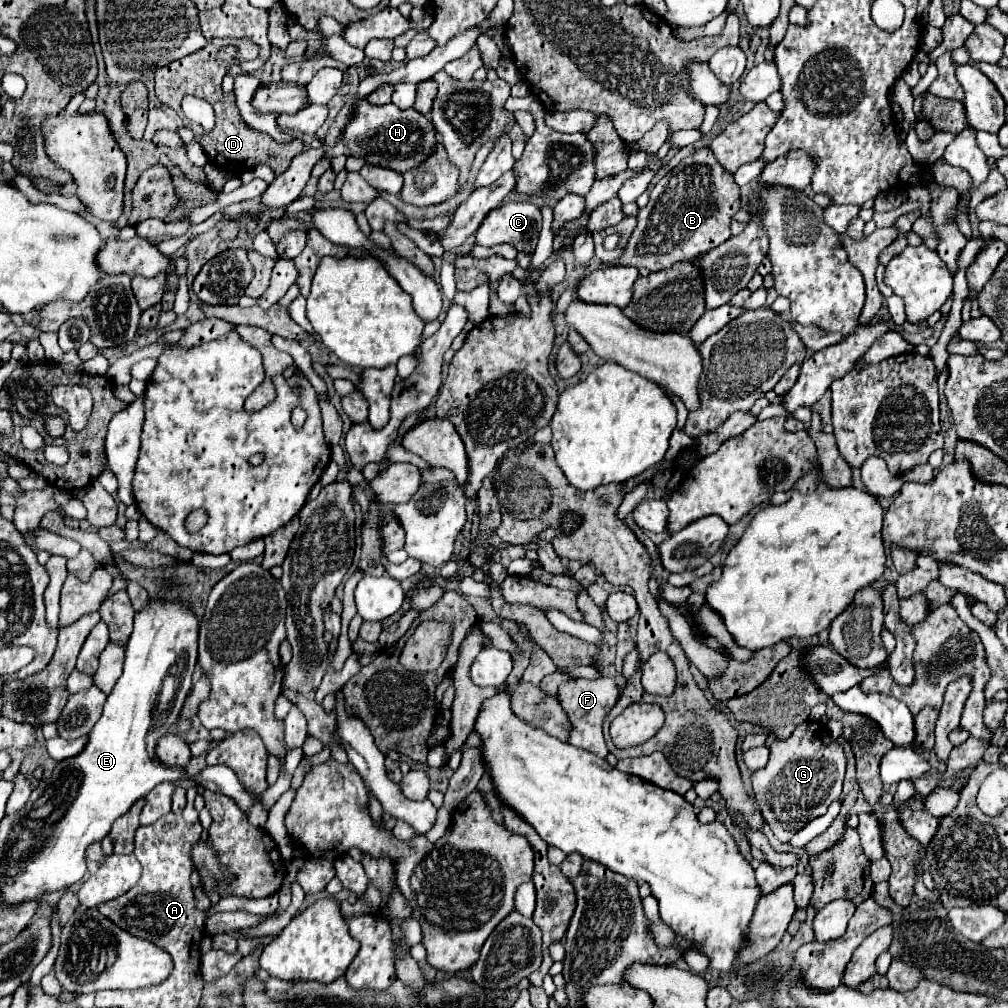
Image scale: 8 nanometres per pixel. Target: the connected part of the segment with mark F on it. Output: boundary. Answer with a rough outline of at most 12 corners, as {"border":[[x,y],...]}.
{"border":[[600,676],[560,684],[568,742],[606,758],[602,722],[620,698]]}

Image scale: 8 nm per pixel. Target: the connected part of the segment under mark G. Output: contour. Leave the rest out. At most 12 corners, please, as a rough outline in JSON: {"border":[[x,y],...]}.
{"border":[[824,722],[770,744],[754,796],[780,842],[842,794]]}

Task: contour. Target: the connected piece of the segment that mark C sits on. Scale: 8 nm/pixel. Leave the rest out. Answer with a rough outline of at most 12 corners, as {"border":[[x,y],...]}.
{"border":[[506,202],[476,232],[476,244],[534,252],[542,214]]}

